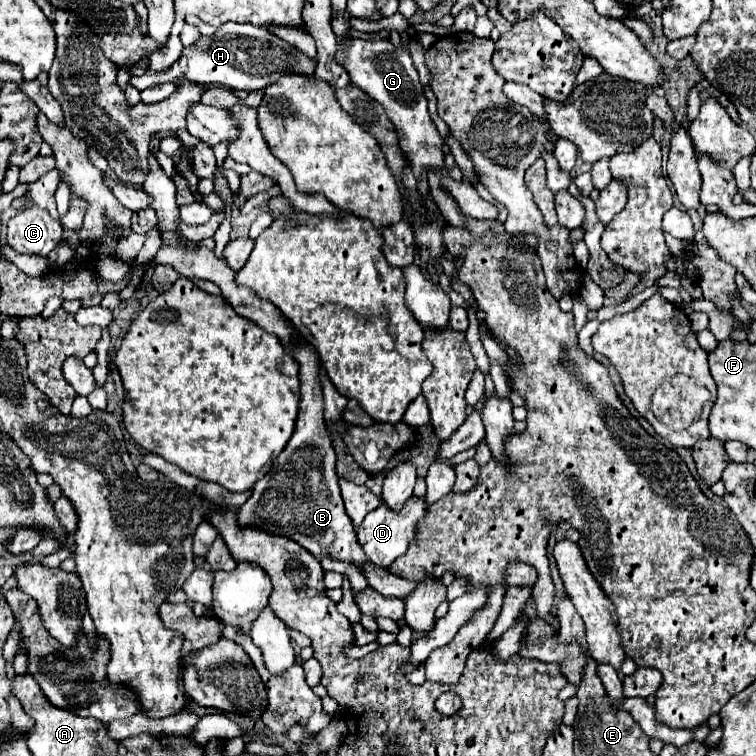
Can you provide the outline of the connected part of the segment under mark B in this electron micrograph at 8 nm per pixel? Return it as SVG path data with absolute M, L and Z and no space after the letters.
M304 344L300 348L294 348L292 356L300 364L300 408L298 408L296 428L294 428L292 438L284 446L284 452L280 452L280 456L276 458L268 476L260 478L252 486L252 494L250 494L248 502L236 510L238 526L240 528L258 528L258 530L264 530L270 534L290 538L290 540L298 542L300 546L304 546L314 556L320 556L324 552L324 554L330 554L330 556L344 560L344 562L366 562L364 550L360 548L360 544L356 540L354 526L348 520L348 514L344 512L344 502L342 502L340 488L338 488L338 476L334 470L336 454L334 454L332 440L330 440L326 424L324 424L322 388L320 388L320 382L316 378L318 376L318 362L316 362L318 354L314 352L312 346Z

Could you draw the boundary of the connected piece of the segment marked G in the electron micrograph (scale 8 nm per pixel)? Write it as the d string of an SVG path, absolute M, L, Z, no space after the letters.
M354 38L338 44L336 60L348 70L354 86L358 86L372 100L378 100L384 106L388 118L396 126L400 148L410 160L416 182L420 182L422 174L428 174L428 168L446 168L442 152L444 142L428 114L428 100L424 96L424 88L418 80L418 72L412 64L408 50L404 50L402 46L392 46L388 40L374 42Z

